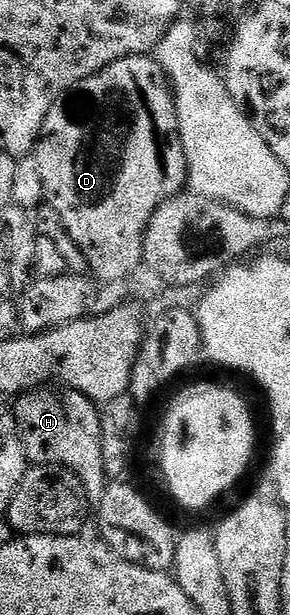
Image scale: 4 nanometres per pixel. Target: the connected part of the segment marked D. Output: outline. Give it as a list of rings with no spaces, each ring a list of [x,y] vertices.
[[[155,55],[127,56],[110,66],[106,66],[98,74],[86,78],[77,88],[72,88],[54,106],[50,106],[50,114],[46,114],[46,122],[40,131],[40,139],[37,140],[34,149],[34,157],[38,162],[38,170],[41,171],[42,186],[44,187],[44,200],[61,216],[61,222],[68,231],[70,238],[77,243],[78,249],[86,256],[89,262],[91,275],[97,281],[124,280],[136,267],[144,264],[143,244],[147,226],[154,212],[168,199],[185,191],[188,183],[188,167],[186,166],[186,154],[180,141],[178,128],[178,114],[176,113],[176,99],[172,97],[172,85],[164,68]]]

